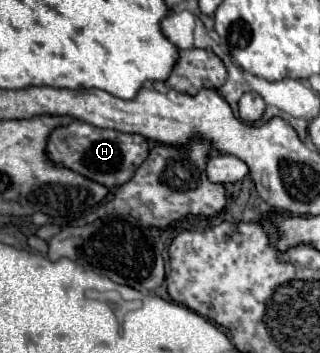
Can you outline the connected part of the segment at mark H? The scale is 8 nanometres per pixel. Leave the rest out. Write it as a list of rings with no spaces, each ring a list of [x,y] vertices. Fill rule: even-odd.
[[[72,121],[68,127],[58,127],[48,137],[48,157],[54,163],[68,167],[110,189],[130,181],[134,171],[148,157],[148,151],[150,151],[148,141],[142,135],[128,135],[112,129],[98,129],[82,121]]]

